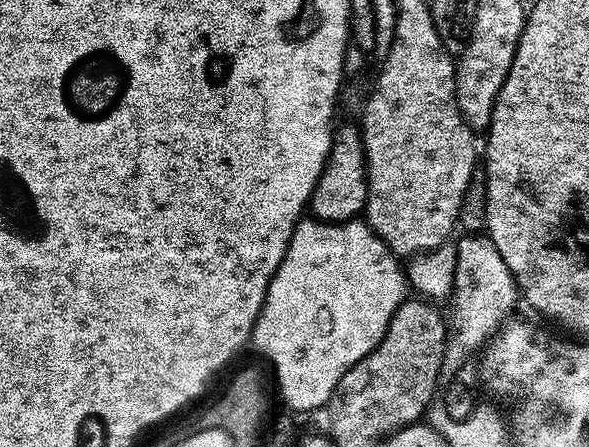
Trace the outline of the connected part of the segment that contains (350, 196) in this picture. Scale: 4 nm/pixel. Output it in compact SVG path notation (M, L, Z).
M356 122L345 123L333 132L333 144L325 162L323 173L309 199L308 210L312 218L321 223L348 223L364 212L367 201L367 169L365 168L365 146L361 140L361 129Z

